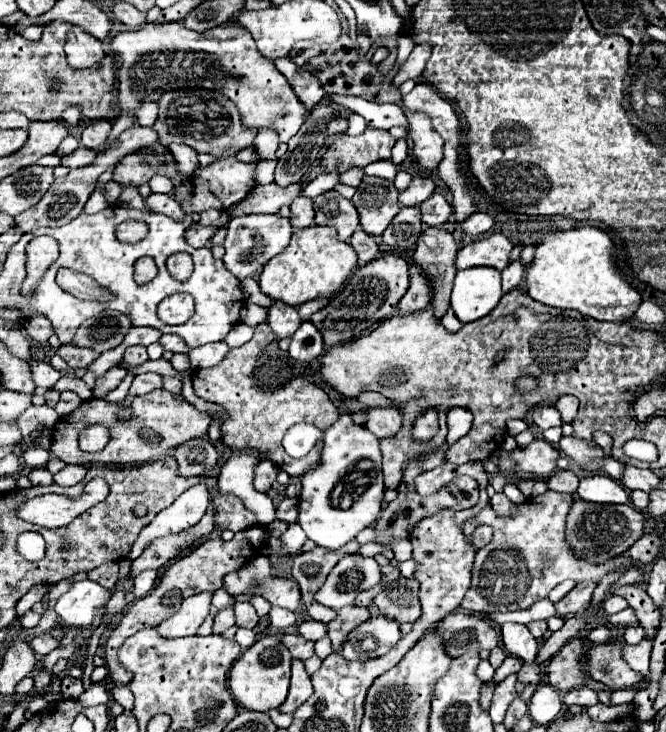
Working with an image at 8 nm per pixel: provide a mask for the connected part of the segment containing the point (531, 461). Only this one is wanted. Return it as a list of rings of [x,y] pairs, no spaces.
[[[534,440],[526,448],[516,448],[512,452],[502,450],[498,456],[500,472],[530,472],[540,478],[548,478],[556,470],[556,460],[560,452],[546,440]]]

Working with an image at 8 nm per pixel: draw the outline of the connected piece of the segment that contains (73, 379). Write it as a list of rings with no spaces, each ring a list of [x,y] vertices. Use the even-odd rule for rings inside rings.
[[[73,374],[64,375],[58,380],[58,382],[52,387],[53,390],[60,392],[60,386],[69,386],[69,389],[64,391],[73,391],[81,398],[82,401],[86,401],[93,397],[91,389],[81,379]]]

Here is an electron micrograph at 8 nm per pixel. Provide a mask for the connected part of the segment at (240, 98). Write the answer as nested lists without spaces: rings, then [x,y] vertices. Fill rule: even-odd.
[[[148,22],[140,30],[118,32],[110,40],[112,52],[120,62],[118,68],[118,108],[120,112],[136,114],[144,102],[158,102],[162,94],[174,88],[208,88],[228,96],[240,110],[242,124],[246,128],[264,130],[274,128],[280,142],[288,142],[302,126],[306,108],[276,70],[272,60],[258,54],[256,44],[244,28],[236,24],[218,26],[206,32],[192,32],[178,22],[154,24]],[[180,52],[180,64],[158,66],[158,56],[172,56]],[[196,54],[196,56],[188,56]],[[150,58],[150,60],[148,60]],[[194,62],[194,64],[192,64]]]

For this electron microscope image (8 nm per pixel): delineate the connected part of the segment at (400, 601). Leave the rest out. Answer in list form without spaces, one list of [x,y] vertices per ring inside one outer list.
[[[400,578],[392,588],[386,588],[374,598],[380,614],[396,620],[398,624],[414,622],[420,618],[420,600],[418,600],[418,582]]]

